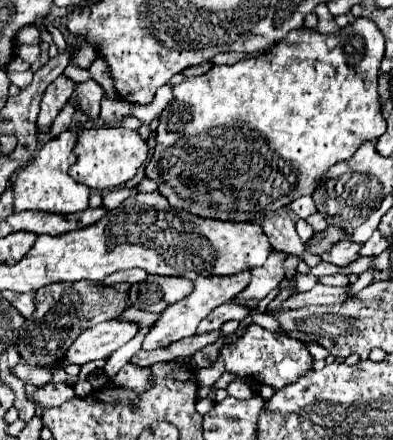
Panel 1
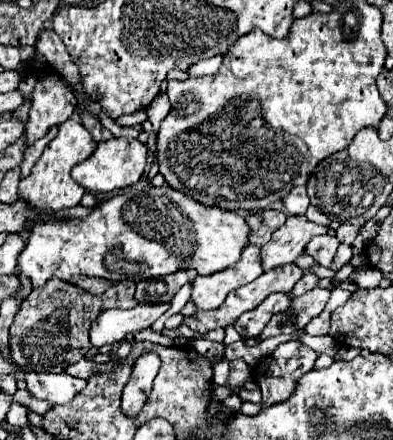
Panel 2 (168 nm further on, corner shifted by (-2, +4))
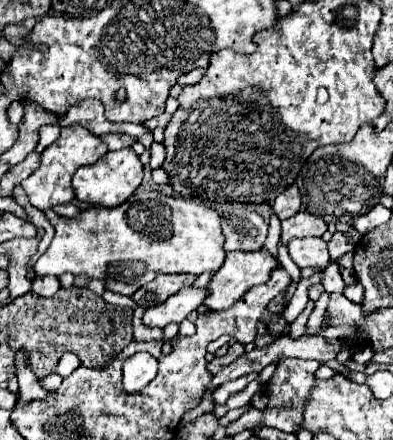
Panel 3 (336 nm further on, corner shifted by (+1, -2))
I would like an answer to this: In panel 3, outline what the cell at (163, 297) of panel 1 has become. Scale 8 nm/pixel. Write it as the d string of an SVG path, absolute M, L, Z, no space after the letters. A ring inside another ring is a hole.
M157 275L155 281L137 289L137 293L133 293L131 297L137 305L147 309L153 305L161 305L163 301L167 301L171 295L175 295L179 289L191 285L193 281L195 281L193 275Z

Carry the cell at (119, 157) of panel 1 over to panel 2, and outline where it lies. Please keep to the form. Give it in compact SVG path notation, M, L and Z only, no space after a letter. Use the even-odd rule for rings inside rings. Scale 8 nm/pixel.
M114 137L110 141L98 143L94 155L72 169L72 179L78 181L90 193L110 193L116 189L124 189L140 181L146 167L146 157L146 145L142 145L138 139Z

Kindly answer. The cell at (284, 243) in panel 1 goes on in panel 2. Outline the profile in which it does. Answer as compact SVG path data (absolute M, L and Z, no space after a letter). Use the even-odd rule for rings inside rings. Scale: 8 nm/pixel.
M264 209L264 211L258 211L258 213L250 213L244 217L248 227L250 227L250 245L264 245L270 241L270 235L280 227L284 225L286 221L286 215L280 213L280 211L274 211L274 209Z

